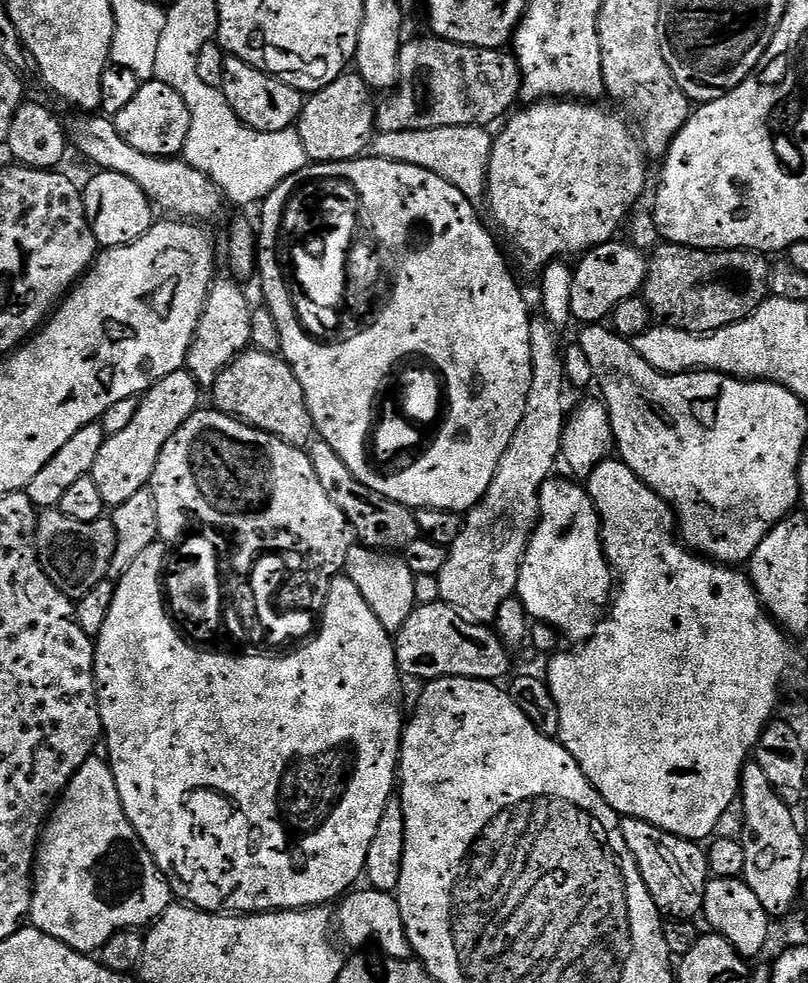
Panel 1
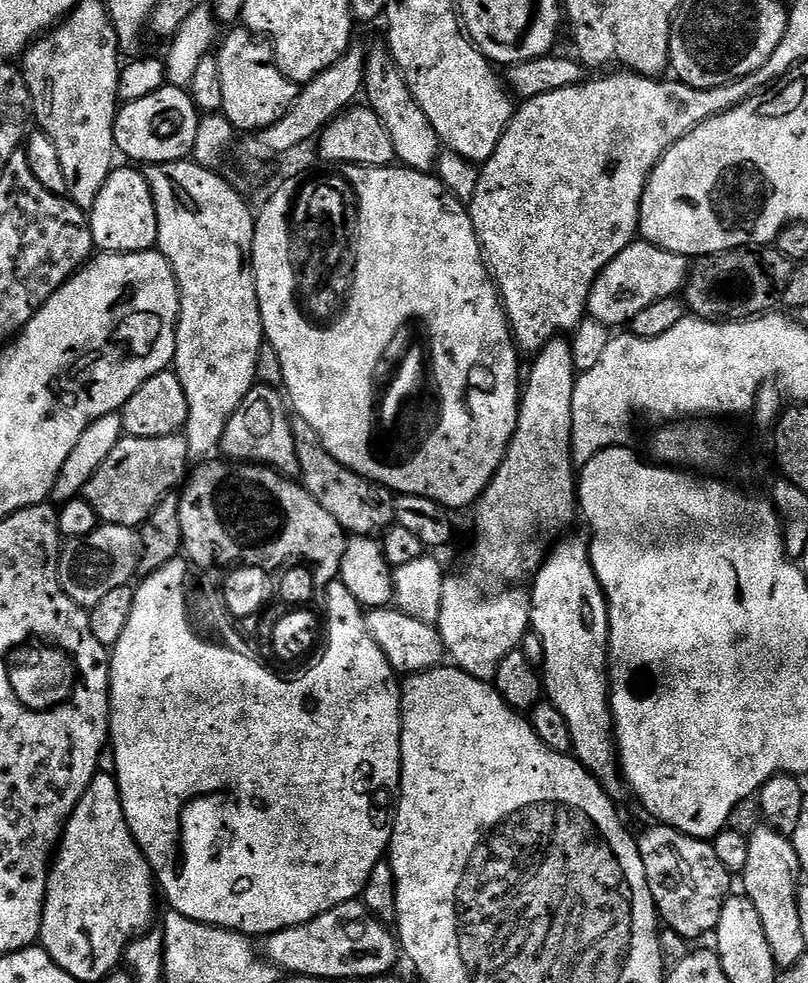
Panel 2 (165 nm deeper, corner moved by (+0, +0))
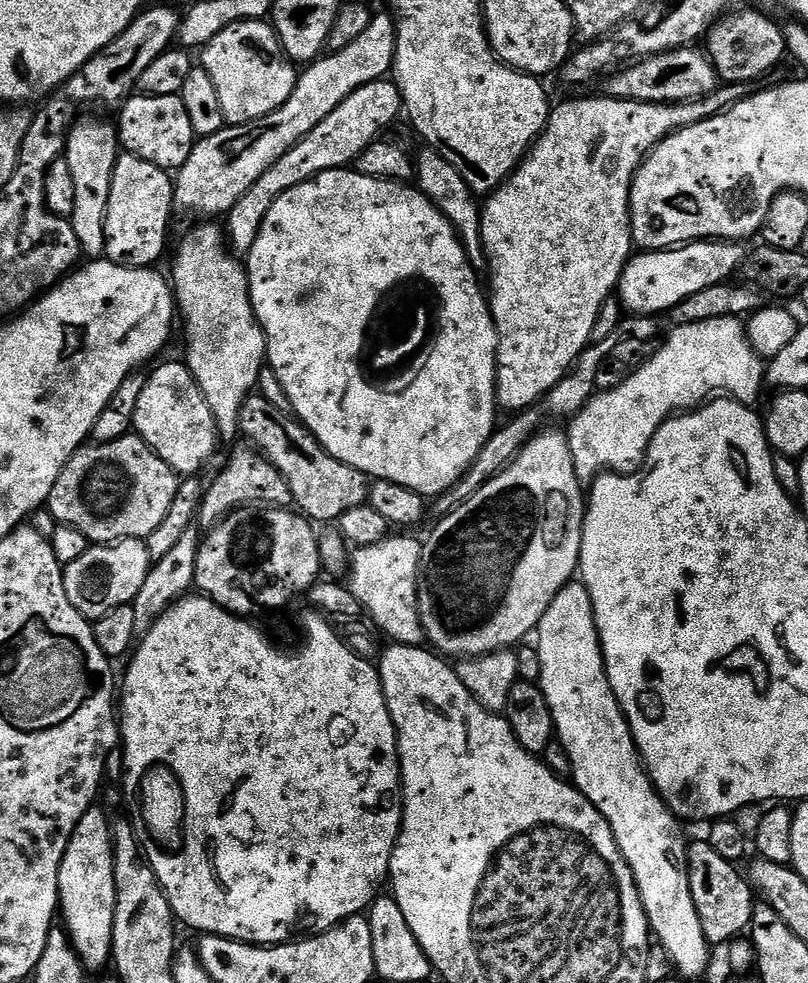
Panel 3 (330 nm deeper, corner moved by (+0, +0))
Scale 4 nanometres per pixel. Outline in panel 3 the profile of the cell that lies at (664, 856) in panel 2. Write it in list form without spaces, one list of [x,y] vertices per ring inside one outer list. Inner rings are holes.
[[[707,842],[689,843],[690,894],[694,898],[694,906],[698,910],[698,918],[702,922],[702,930],[709,945],[727,946],[749,931],[754,907],[754,889],[748,883],[745,873],[741,869],[739,872],[738,869],[740,868],[735,863],[726,861]]]

